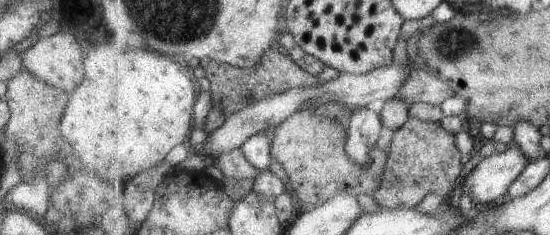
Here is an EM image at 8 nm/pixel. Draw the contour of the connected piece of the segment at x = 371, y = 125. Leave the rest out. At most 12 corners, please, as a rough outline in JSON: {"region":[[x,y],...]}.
{"region":[[355,108],[346,151],[372,167],[371,151],[385,133],[380,113]]}

